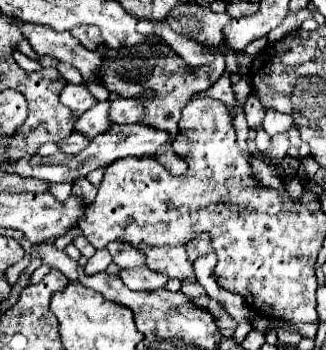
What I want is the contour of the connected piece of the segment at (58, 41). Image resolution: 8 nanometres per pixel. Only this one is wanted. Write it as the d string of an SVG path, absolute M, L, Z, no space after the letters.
M21 23L21 33L27 37L29 45L39 55L51 55L57 61L69 63L69 65L77 67L87 81L97 83L97 79L91 73L95 73L97 65L101 63L101 55L97 51L85 49L69 31L59 33L45 25Z

